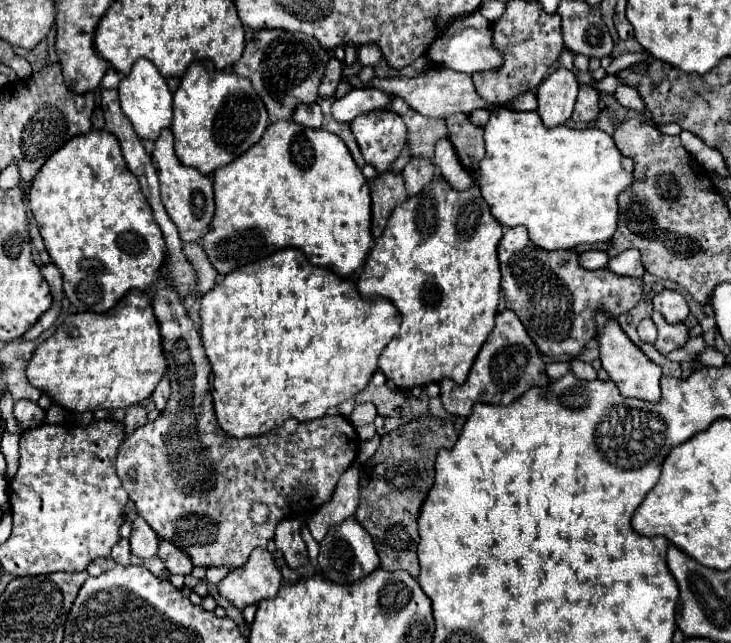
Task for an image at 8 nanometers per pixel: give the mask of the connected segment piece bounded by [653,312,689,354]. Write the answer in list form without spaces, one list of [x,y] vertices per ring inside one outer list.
[[[653,312],[653,316],[655,316],[657,328],[659,328],[659,336],[655,342],[655,348],[659,352],[665,354],[665,352],[671,352],[675,348],[683,348],[687,344],[689,330],[685,324],[667,324],[659,312]]]

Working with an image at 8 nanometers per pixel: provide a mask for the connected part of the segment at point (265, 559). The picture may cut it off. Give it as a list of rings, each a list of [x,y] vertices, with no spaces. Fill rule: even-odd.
[[[257,548],[243,568],[231,570],[217,584],[217,590],[235,608],[243,610],[245,606],[275,598],[281,584],[281,570],[275,566],[273,556],[267,550]]]

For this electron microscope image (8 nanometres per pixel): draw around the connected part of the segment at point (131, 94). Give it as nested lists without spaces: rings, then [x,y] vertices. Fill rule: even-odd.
[[[137,60],[131,74],[125,76],[119,84],[119,100],[121,100],[121,108],[123,114],[131,120],[135,132],[145,138],[145,140],[157,140],[161,130],[171,126],[173,120],[173,94],[167,86],[167,80],[159,74],[159,70],[155,68],[155,64],[151,60]]]

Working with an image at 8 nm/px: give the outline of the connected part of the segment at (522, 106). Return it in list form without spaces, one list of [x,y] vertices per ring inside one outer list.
[[[523,92],[523,94],[519,94],[519,96],[515,96],[515,98],[511,98],[507,104],[501,104],[501,106],[505,106],[505,108],[511,108],[511,110],[537,110],[537,98],[535,98],[535,94],[533,92]]]

